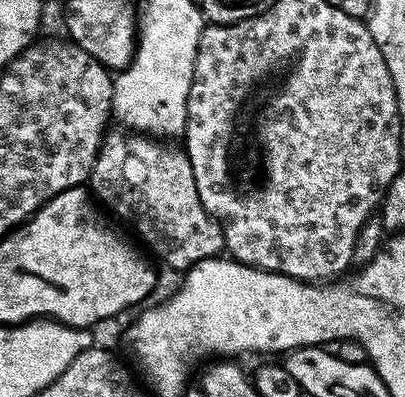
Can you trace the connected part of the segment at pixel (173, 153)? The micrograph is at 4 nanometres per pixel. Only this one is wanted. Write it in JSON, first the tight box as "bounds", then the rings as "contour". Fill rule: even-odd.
{"bounds":[89,131,225,271],"contour":[[[114,131],[108,132],[103,138],[103,145],[99,149],[97,159],[93,163],[93,171],[89,178],[89,189],[93,194],[94,200],[98,202],[104,210],[112,209],[117,216],[123,221],[128,221],[133,228],[139,232],[139,237],[168,265],[171,269],[180,269],[180,271],[186,271],[195,266],[199,261],[204,261],[210,257],[219,257],[224,252],[225,246],[223,244],[223,228],[219,226],[218,221],[211,216],[204,205],[201,203],[201,195],[197,195],[197,183],[193,179],[193,167],[189,163],[186,152],[182,148],[174,149],[174,144],[164,143],[162,140],[156,139],[150,135],[144,135],[142,133],[136,133],[134,131]]]}

